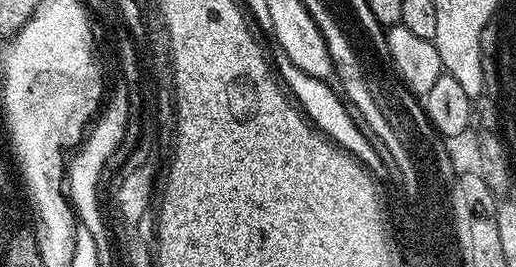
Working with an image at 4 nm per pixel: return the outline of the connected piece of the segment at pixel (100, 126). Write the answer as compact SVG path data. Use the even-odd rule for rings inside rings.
M114 95L114 99L104 99L104 102L87 130L80 146L69 156L68 166L64 171L64 187L78 223L84 224L94 239L112 239L111 232L106 228L106 219L102 216L102 207L98 204L98 182L104 178L105 163L120 141L128 126L130 105L127 95Z

